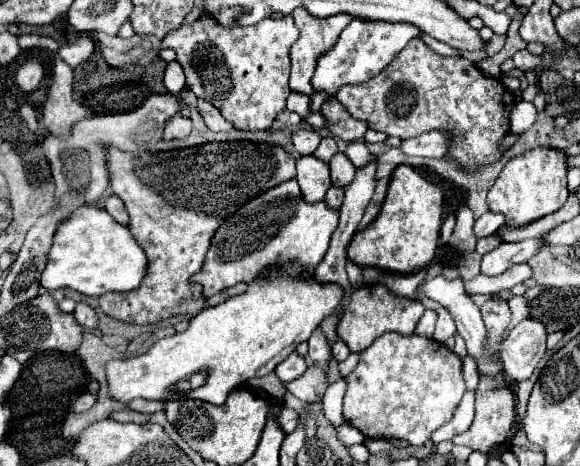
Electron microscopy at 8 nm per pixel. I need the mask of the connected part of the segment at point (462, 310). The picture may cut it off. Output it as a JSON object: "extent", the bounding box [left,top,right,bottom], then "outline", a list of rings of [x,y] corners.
{"extent":[425,275,503,373],"outline":[[[443,275],[431,279],[425,283],[425,293],[429,299],[441,303],[445,309],[449,309],[449,313],[453,315],[455,323],[457,323],[457,333],[465,339],[467,343],[467,353],[475,357],[477,361],[477,367],[481,373],[503,373],[503,365],[501,365],[501,359],[499,355],[487,355],[483,351],[483,341],[485,341],[485,325],[483,325],[483,319],[481,319],[481,313],[479,313],[479,307],[471,301],[471,297],[465,293],[463,289],[463,281],[457,277],[457,279],[447,279]]]}

